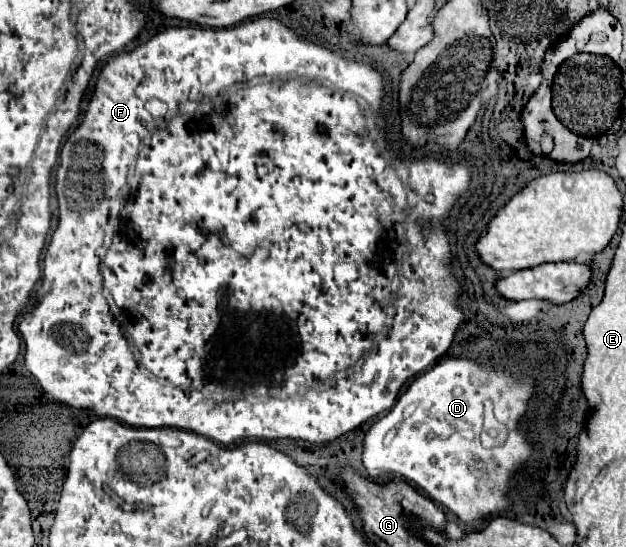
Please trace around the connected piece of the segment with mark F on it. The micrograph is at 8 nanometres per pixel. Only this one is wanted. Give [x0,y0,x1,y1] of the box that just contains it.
[19,18,471,446]

